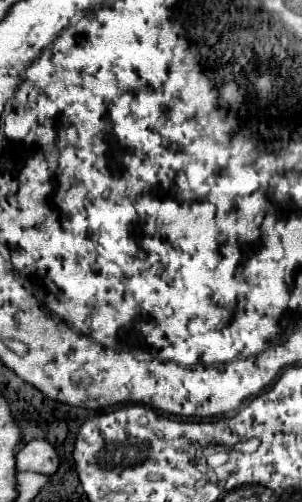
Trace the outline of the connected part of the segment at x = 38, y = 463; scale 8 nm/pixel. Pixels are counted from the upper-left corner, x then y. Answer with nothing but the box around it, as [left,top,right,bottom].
[16,439,60,475]

